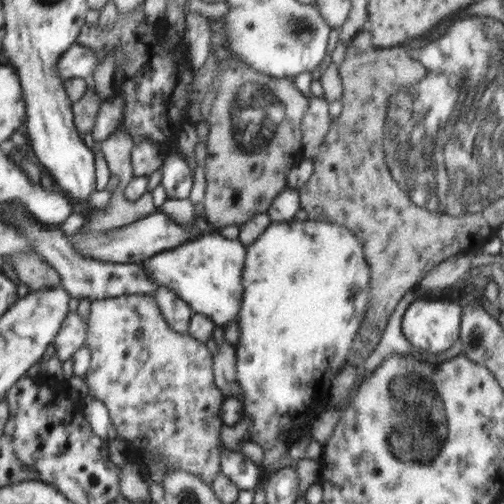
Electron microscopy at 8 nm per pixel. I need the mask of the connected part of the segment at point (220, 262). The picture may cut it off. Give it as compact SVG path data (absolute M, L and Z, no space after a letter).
M206 232L175 249L155 254L143 266L145 276L153 284L174 291L194 311L209 317L215 325L223 327L229 320L235 319L241 303L241 267L244 257L245 247L238 239L228 239Z

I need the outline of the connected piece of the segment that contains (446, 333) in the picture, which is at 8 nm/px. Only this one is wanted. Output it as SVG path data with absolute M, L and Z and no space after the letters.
M422 297L415 299L401 315L400 331L413 348L441 354L441 351L449 350L453 346L457 334L460 334L459 306L443 300L425 300Z

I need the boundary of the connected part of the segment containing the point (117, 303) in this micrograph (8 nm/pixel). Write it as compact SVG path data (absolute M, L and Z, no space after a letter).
M135 293L91 300L84 345L90 352L87 371L82 376L88 388L88 398L105 405L117 432L116 438L123 440L127 449L140 455L151 454L155 460L161 460L165 466L164 474L183 470L211 485L220 470L223 450L223 444L219 442L221 422L217 420L217 410L224 397L213 384L211 354L203 341L187 332L174 331L151 295Z

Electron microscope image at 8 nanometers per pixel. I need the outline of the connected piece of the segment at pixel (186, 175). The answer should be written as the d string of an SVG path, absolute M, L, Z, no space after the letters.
M169 156L160 167L161 186L165 189L167 199L187 198L193 184L192 168L179 156Z

